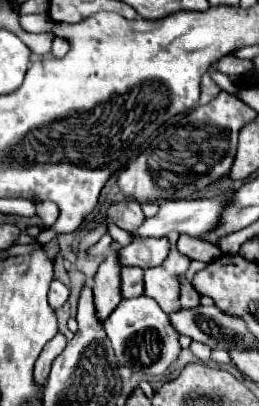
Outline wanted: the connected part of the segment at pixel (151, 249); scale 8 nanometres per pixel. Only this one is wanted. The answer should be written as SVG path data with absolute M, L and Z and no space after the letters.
M167 236L163 238L135 238L131 244L119 250L121 266L135 266L135 268L153 268L159 266L171 250L171 242Z

